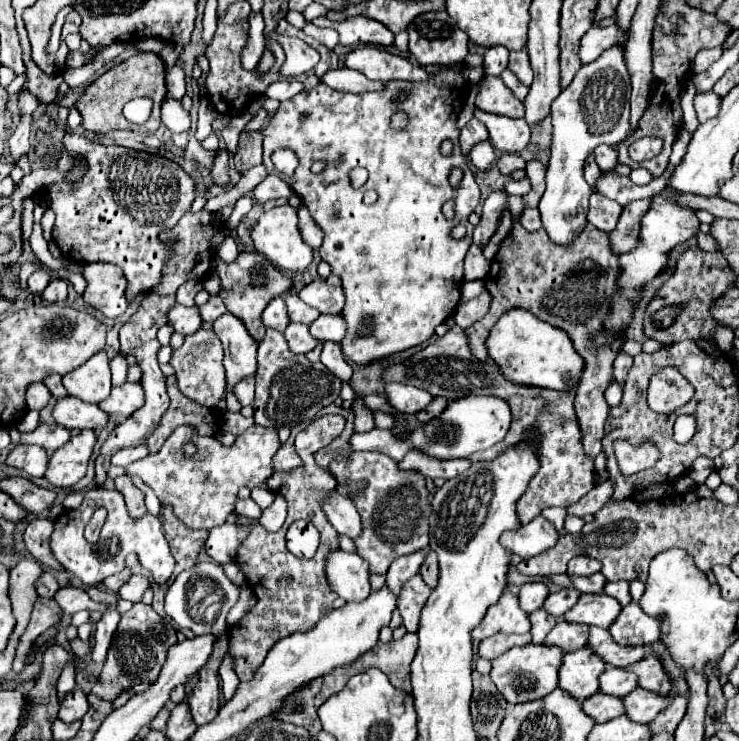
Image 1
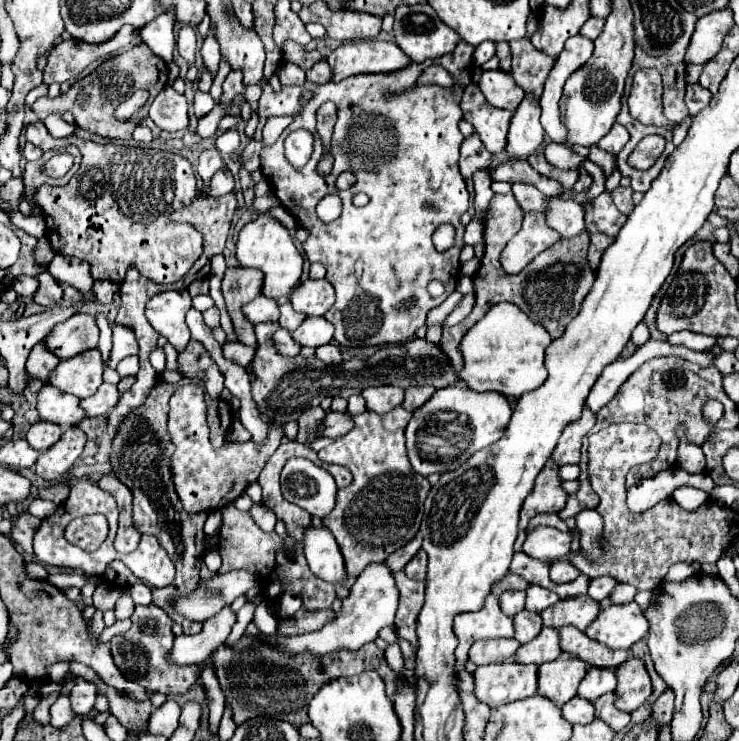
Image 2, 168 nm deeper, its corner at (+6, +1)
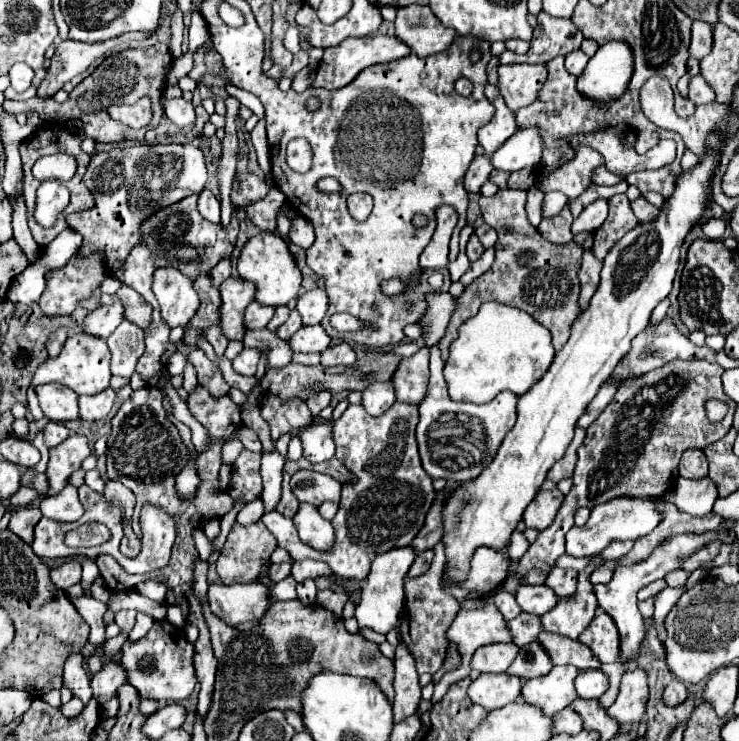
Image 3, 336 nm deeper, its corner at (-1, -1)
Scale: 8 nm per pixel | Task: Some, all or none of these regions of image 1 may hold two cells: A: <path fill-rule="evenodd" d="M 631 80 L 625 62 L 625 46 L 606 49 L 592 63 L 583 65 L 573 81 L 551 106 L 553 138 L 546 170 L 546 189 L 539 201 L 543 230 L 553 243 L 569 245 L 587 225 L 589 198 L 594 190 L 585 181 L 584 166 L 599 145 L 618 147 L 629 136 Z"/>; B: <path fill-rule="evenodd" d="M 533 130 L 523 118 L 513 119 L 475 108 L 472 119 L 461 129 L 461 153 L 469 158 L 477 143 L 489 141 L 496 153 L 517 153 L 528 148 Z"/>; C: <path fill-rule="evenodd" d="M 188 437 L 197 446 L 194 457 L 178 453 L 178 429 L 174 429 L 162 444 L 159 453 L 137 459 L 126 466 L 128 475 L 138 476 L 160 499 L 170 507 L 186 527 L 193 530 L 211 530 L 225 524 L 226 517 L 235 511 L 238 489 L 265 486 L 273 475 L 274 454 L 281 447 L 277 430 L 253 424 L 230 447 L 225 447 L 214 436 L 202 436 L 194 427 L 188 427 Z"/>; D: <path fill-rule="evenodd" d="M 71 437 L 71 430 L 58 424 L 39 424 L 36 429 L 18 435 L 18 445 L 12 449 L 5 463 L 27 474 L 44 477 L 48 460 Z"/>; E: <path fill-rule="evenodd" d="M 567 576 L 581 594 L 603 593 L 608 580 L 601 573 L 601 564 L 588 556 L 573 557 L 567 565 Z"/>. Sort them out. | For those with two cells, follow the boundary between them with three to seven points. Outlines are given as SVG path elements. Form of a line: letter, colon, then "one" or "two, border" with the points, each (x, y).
A: one
B: two, border (473, 116), (485, 126), (489, 140)
C: one
D: two, border (19, 444), (37, 444), (49, 455)
E: two, border (600, 572), (593, 572), (587, 576), (571, 576)

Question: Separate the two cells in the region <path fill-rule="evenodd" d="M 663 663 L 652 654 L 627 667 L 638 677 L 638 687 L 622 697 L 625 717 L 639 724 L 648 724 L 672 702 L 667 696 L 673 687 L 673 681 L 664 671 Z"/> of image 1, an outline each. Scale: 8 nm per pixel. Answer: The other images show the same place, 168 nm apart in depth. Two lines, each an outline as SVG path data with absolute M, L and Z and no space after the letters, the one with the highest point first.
M652 654L641 659L641 661L637 661L637 663L633 663L627 669L637 675L638 687L652 691L652 693L657 693L660 696L667 696L668 691L673 687L673 681L664 671L662 664L659 657Z
M640 687L630 691L621 699L625 709L625 717L629 717L630 721L639 724L650 723L672 702L671 696L660 696Z

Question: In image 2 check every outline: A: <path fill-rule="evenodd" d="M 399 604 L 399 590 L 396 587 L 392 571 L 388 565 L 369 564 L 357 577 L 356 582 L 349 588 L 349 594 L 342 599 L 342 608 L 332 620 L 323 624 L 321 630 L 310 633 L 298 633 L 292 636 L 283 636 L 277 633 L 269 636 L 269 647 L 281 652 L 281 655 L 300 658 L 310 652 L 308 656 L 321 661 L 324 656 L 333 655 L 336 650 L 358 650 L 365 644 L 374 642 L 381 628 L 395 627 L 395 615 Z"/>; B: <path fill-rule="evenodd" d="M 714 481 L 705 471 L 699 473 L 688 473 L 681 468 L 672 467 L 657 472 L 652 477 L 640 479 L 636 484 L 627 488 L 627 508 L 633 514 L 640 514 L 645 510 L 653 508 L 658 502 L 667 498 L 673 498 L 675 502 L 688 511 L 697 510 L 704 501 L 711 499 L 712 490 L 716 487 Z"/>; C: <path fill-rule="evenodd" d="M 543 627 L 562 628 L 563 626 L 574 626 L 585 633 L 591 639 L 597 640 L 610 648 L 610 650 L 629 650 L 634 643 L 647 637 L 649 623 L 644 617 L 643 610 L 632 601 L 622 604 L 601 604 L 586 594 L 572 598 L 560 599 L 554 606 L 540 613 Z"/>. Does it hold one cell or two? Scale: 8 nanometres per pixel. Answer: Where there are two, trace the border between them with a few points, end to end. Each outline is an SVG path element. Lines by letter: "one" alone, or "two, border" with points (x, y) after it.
A: one
B: two, border (710, 495), (692, 485), (679, 485), (671, 496)
C: two, border (602, 604), (599, 613), (585, 628), (585, 631)

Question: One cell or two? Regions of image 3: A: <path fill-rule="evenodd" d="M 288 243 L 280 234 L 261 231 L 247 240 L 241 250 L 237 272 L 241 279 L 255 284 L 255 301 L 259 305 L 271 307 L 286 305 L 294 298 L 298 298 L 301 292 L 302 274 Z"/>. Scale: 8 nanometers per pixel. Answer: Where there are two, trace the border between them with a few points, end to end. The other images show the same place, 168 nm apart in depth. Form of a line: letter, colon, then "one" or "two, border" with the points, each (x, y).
A: one

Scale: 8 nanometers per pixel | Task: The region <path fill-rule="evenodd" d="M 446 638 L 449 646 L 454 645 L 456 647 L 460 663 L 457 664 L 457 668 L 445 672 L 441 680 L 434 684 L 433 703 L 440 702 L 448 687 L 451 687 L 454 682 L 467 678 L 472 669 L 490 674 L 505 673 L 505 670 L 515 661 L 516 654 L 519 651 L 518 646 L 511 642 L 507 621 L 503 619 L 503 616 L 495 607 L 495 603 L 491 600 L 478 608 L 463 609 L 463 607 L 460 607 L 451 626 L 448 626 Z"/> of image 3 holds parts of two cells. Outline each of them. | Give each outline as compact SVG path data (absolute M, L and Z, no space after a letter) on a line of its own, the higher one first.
M489 600L484 606L473 609L463 609L457 612L451 626L448 626L446 638L448 645L454 645L456 647L457 656L460 657L460 663L457 664L457 668L452 668L443 674L443 677L437 684L434 684L434 694L432 695L432 702L440 702L443 699L444 693L451 687L454 682L459 682L463 678L467 678L470 675L472 668L470 668L470 662L472 656L480 646L495 643L509 643L511 642L511 634L508 633L507 621L500 615L499 610L495 607L495 603Z
M513 642L480 646L472 656L470 668L482 673L500 674L515 661L519 648Z

